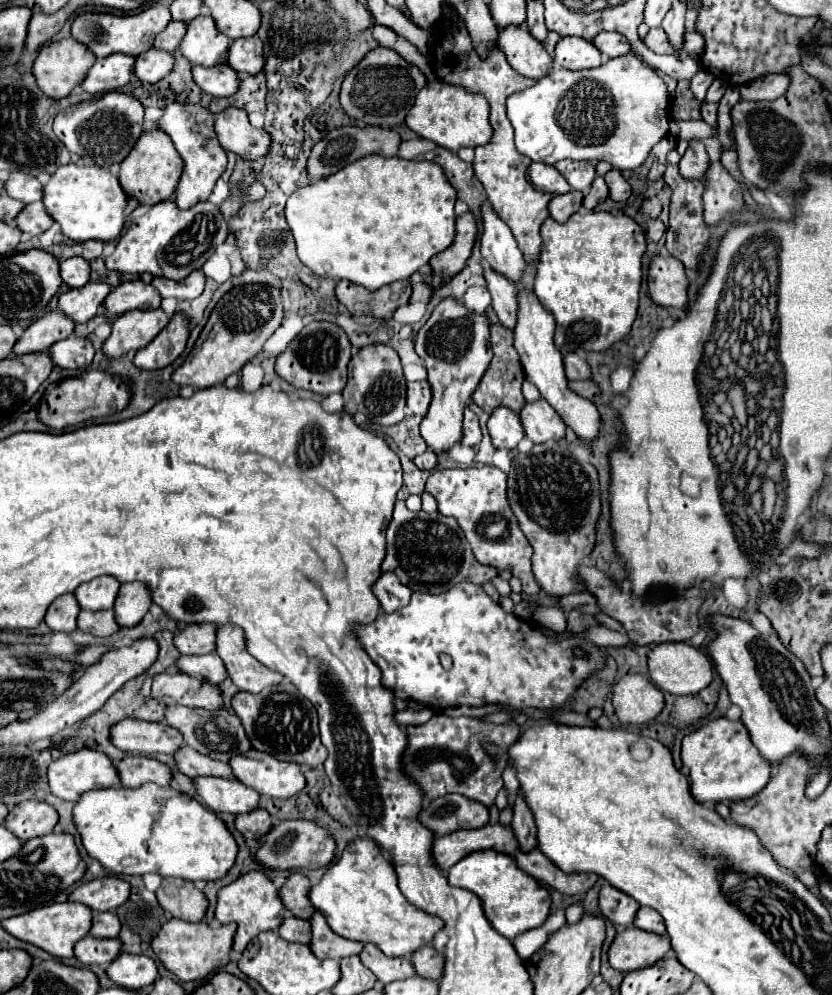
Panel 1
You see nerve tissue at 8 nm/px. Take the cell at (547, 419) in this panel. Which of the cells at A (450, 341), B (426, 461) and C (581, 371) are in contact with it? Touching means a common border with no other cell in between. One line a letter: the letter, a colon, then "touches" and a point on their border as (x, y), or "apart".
A: apart
B: apart
C: apart

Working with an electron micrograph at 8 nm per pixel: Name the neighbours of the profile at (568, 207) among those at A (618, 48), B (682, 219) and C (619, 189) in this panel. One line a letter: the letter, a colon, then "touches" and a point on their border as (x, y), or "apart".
A: apart
B: apart
C: apart

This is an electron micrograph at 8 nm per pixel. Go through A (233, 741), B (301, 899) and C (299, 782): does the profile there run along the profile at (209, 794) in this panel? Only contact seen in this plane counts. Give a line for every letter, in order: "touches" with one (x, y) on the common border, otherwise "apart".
A: apart
B: apart
C: touches (249, 787)

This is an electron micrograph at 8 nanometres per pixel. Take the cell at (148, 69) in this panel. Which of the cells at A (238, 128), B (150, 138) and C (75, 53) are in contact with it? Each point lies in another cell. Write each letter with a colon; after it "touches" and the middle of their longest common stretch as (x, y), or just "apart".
A: apart
B: apart
C: apart

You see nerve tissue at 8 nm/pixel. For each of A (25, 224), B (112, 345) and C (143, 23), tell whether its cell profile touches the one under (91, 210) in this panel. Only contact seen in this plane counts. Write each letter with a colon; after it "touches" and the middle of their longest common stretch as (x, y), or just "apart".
A: touches (47, 210)
B: apart
C: apart

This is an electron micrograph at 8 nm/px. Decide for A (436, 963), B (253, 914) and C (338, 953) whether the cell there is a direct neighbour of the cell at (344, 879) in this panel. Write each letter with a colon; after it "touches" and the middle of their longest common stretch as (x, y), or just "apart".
A: touches (421, 948)
B: apart
C: touches (335, 931)

